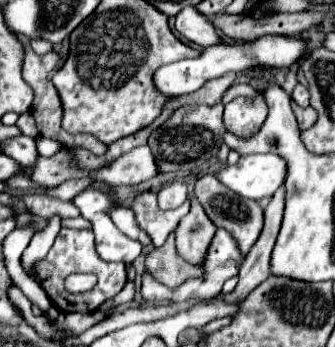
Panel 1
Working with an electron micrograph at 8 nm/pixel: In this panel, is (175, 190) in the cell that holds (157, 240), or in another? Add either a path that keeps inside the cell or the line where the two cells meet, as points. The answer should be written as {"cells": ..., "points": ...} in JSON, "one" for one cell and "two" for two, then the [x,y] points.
{"cells":"two","points":[[156,191],[158,194],[158,205],[164,211],[177,209],[178,207],[181,207],[188,199]]}

